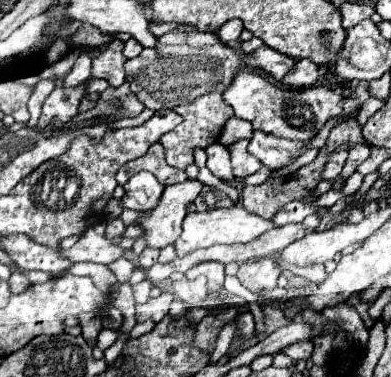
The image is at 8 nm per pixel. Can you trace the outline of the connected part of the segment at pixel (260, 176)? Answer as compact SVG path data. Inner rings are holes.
M264 165L256 173L238 180L243 185L260 185L269 178L270 173L272 173L272 171L275 170L272 170Z

